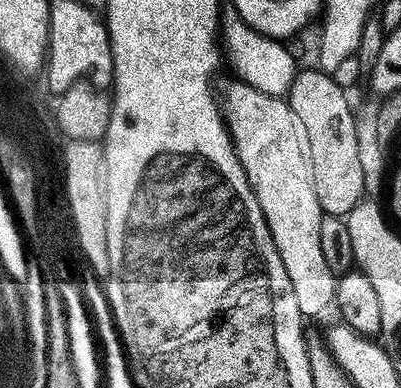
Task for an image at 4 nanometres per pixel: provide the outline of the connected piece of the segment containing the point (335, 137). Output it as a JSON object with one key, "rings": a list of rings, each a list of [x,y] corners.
{"rings":[[[298,70],[287,94],[287,102],[291,109],[295,109],[299,121],[303,121],[307,141],[311,141],[311,169],[322,212],[345,217],[365,195],[363,170],[356,157],[358,142],[354,108],[351,103],[349,105],[347,91],[336,84],[330,72],[312,70]]]}

